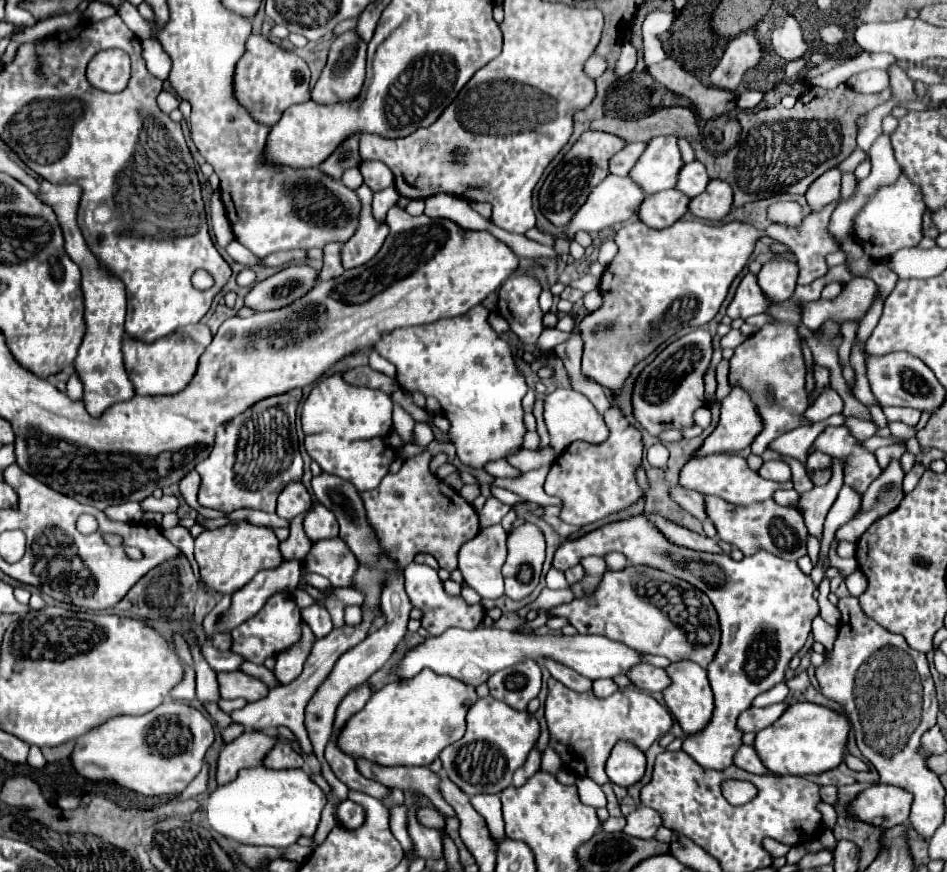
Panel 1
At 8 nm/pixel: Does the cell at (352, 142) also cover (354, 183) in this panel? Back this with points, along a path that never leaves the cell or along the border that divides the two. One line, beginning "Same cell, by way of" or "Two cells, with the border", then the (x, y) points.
Two cells, with the border (341, 181), (343, 173), (345, 173), (345, 171), (351, 170), (355, 167), (359, 168)

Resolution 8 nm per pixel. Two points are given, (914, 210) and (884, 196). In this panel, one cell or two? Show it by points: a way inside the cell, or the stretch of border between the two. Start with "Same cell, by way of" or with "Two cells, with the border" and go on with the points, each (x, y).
Same cell, by way of (899, 209)

